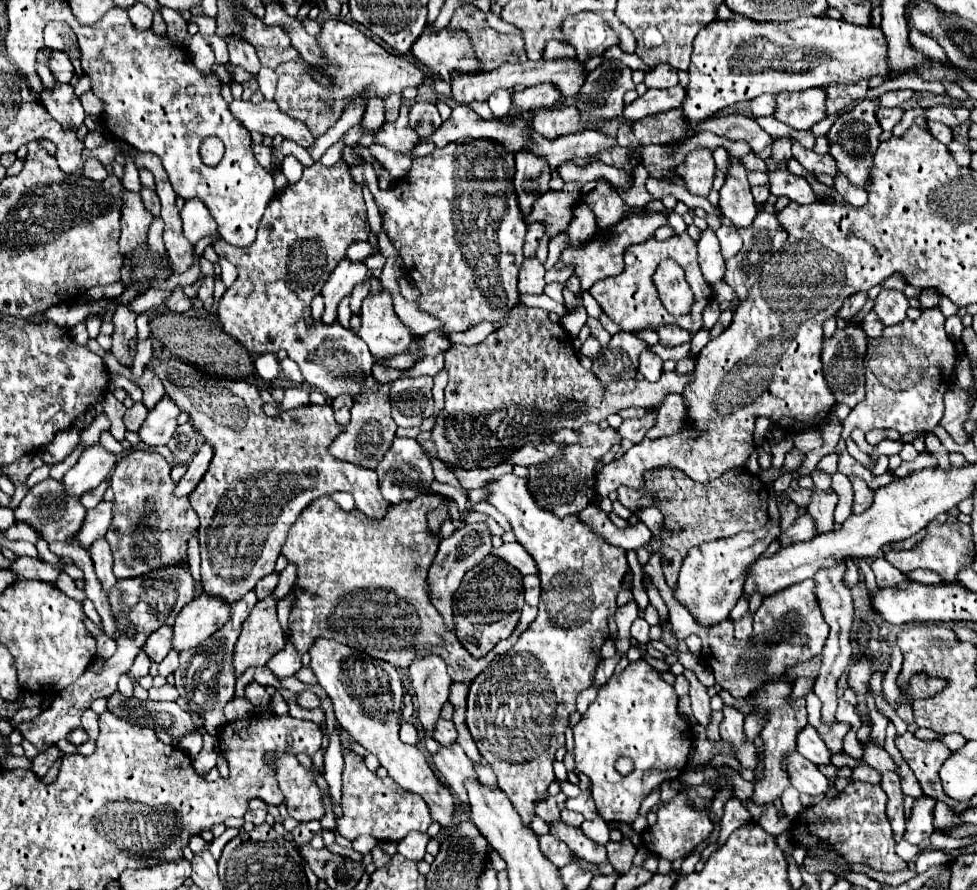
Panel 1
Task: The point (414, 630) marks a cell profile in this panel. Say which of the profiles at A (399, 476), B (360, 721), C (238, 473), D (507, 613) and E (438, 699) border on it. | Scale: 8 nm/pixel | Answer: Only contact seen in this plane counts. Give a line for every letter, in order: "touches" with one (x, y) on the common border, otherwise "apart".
A: touches (409, 499)
B: touches (357, 650)
C: touches (296, 520)
D: touches (494, 645)
E: touches (437, 655)

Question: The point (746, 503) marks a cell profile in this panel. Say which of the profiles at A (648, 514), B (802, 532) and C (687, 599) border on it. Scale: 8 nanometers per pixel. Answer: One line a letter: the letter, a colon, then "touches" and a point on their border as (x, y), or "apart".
A: touches (660, 511)
B: apart
C: touches (716, 540)

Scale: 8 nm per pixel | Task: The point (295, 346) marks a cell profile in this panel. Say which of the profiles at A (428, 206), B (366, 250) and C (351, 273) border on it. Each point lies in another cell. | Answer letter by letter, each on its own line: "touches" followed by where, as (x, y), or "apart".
A: touches (353, 178)
B: touches (352, 244)
C: touches (331, 272)

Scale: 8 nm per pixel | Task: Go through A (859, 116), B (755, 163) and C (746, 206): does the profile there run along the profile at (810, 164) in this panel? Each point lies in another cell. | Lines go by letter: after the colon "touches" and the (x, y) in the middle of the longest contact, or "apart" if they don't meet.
A: touches (834, 161)
B: apart
C: apart

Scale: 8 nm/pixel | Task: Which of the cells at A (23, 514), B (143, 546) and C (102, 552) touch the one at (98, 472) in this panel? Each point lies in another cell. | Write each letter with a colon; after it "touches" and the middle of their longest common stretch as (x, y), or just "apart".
A: touches (65, 492)
B: touches (113, 468)
C: apart

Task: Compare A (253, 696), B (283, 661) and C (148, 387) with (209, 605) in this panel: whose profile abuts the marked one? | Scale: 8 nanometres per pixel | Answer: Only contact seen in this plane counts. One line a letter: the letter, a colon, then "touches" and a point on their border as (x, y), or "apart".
A: apart
B: apart
C: apart

